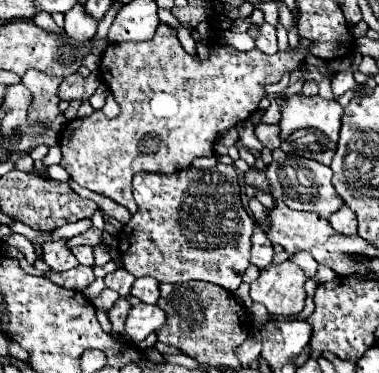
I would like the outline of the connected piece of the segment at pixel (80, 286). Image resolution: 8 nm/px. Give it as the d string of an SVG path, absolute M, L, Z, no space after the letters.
M75 266L73 270L67 270L63 274L55 274L55 272L49 272L49 280L53 280L55 284L61 284L63 288L73 288L73 290L85 290L93 280L93 272L91 272L91 266Z

